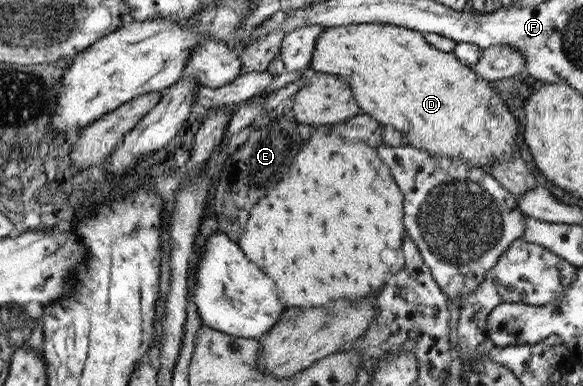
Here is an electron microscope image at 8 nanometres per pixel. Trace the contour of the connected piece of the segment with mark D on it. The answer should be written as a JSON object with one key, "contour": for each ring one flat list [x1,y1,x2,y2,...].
{"contour":[[360,23,325,27,324,31,316,37,316,45,314,45,314,49,312,49,312,59,310,59,309,63,311,72,334,74,339,79,348,83,352,97,362,114,368,115,371,119,382,123,384,126,389,126,396,131,400,131,400,133,402,133,404,146,408,145,426,151,430,157,464,159,464,162,470,163,472,167,478,167,487,172,486,169,490,169,490,163,494,165,494,163,500,161,504,155,518,149,518,146,516,146,516,131,518,131,516,119,512,117,506,105,502,103,504,97,500,97,498,92,494,92,492,82,480,78,469,66,460,63,460,60,456,59,456,56,454,56,452,52,444,53,432,47,429,43,426,43,426,40,422,37,420,32,384,23]]}

